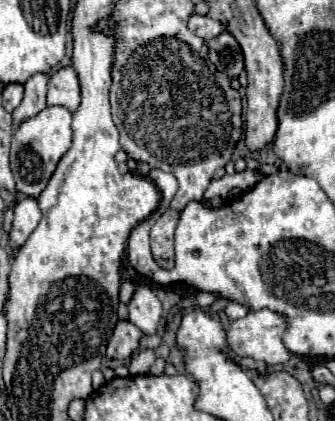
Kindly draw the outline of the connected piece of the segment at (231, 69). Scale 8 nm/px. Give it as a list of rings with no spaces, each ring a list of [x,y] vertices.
[[[222,33],[220,37],[214,37],[208,41],[208,59],[226,73],[228,77],[238,77],[244,69],[244,57],[238,41],[230,33]]]

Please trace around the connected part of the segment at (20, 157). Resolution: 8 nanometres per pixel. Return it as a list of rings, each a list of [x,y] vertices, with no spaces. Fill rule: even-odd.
[[[52,105],[52,107],[44,107],[38,115],[22,121],[16,127],[16,133],[12,135],[12,147],[10,147],[10,169],[14,173],[16,189],[20,193],[24,193],[28,197],[38,197],[44,191],[60,157],[72,145],[70,123],[72,123],[70,109]]]

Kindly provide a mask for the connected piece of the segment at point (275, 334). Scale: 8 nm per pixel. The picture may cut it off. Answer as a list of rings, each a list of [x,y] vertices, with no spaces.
[[[270,309],[250,311],[246,317],[232,321],[228,329],[228,345],[230,349],[240,357],[252,357],[258,361],[266,361],[268,365],[280,365],[290,359],[290,351],[282,343],[282,335],[286,333],[286,317],[280,313],[274,313]]]

